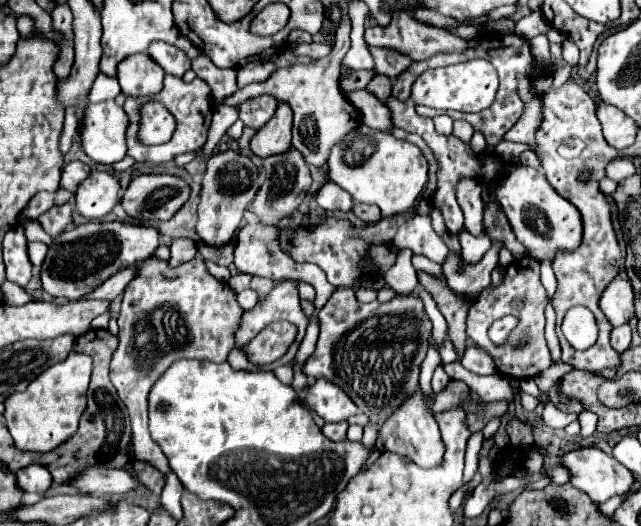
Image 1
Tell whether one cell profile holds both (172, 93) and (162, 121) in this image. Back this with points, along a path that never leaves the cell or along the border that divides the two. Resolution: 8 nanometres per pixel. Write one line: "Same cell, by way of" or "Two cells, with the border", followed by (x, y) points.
Two cells, with the border (137, 134), (138, 141), (143, 146), (154, 146), (166, 144), (168, 139), (172, 137), (172, 133), (175, 133), (177, 119), (162, 102), (151, 98)

